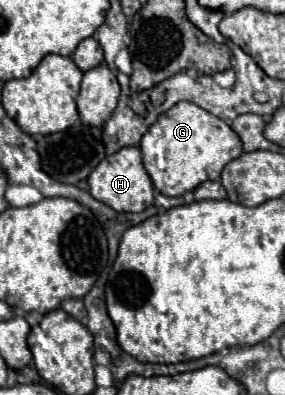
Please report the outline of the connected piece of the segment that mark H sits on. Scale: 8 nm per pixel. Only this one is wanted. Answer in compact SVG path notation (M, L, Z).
M123 147L113 155L107 155L87 177L89 193L101 201L113 207L115 211L133 211L139 213L153 205L153 183L141 163L141 151L139 147Z

